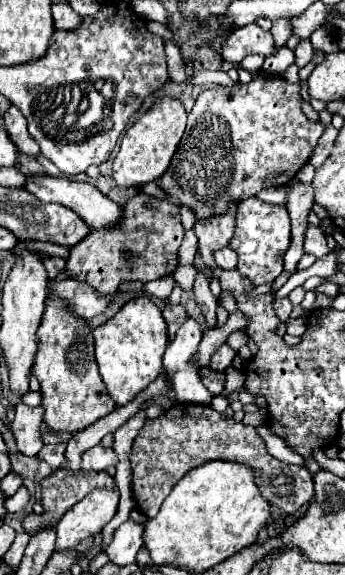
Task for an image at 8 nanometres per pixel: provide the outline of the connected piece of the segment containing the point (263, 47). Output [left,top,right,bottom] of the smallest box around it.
[220,24,274,64]

